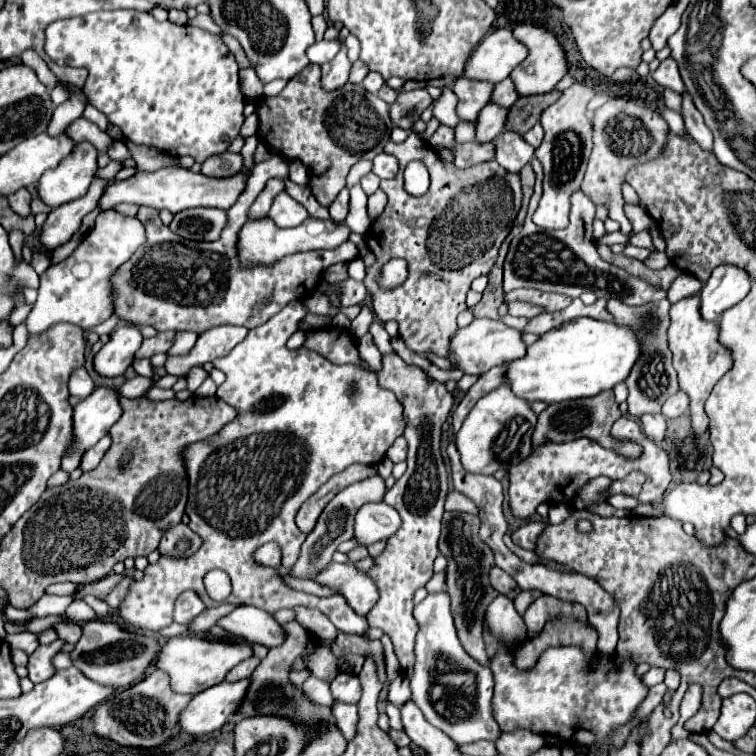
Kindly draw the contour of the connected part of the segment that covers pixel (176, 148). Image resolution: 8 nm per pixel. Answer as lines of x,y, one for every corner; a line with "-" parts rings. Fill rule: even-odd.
110,10
110,12
92,12
88,16
80,16
80,18
68,18
68,20
56,20
52,24
46,26
46,44
44,44
44,52
50,56
52,62
60,64
60,66
84,66
88,68
88,78
82,86
82,92
86,94
88,102
98,108
100,112
106,114
106,118
110,120
110,124
118,126
122,130
122,134
134,142
134,144
146,144
152,148
158,148
170,156
192,156
196,162
204,162
206,158
224,152
230,142
240,134
240,128
244,124
244,96
240,92
240,84
238,84
238,64
232,58
228,46
222,42
220,34
210,34
202,28
194,28
194,26
178,26
172,22
156,22
152,18
152,14
148,12
136,12
136,10

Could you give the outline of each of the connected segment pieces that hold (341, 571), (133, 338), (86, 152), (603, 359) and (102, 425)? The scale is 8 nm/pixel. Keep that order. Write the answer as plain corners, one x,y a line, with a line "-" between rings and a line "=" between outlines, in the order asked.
330,564
314,580
320,584
340,588
340,594
346,596
348,604
358,614
368,614
370,608
378,600
376,584
372,584
372,580
368,580
366,572
356,570
352,564
=
132,324
118,326
112,332
110,340
94,356
94,370
106,378
122,376
126,368
132,364
140,344
142,344
142,334
136,326
=
90,142
76,144
56,168
44,172
38,182
38,196
50,208
84,196
98,170
96,158
98,150
=
578,318
542,334
534,344
528,346
524,358
502,364
504,380
518,398
528,402
542,400
552,404
596,396
602,390
626,380
638,352
640,342
630,328
620,328
614,322
=
102,386
74,406
76,444
72,452
62,460
62,470
66,472
76,470
82,454
88,448
92,448
102,436
108,434
112,424
122,416
122,406
118,398
120,392
116,388

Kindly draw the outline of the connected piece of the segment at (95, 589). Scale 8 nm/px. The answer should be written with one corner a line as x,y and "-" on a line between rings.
108,574
104,580
94,582
94,584
86,584
81,590
76,591
75,600
82,600
86,595
93,595
97,599
104,601
106,594
112,590
112,586
120,580
122,576
118,574

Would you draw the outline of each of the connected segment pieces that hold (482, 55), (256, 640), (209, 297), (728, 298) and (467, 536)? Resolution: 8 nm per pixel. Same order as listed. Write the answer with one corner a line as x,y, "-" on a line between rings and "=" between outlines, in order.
506,28
494,30
488,34
470,54
470,58
464,64
464,70
460,76
444,76
428,81
434,87
452,86
458,78
468,80
484,80
498,84
500,80
508,78
510,72
524,60
526,48
512,40
512,32
=
238,606
228,616
220,618
218,624
224,624
224,628
228,628
236,638
242,638
248,644
262,644
266,648
280,646
286,638
284,626
278,624
272,614
254,606
=
274,154
270,160
260,162
252,168
252,176
248,178
246,190
238,196
236,204
232,204
232,208
228,208
226,226
224,226
220,238
214,242
190,242
186,238
180,238
168,226
162,224
156,208
142,206
138,212
138,220
146,226
148,240
144,246
140,246
136,250
132,260
128,260
128,264
124,264
124,268
120,268
120,272
116,272
116,276
112,276
112,286
116,292
114,312
120,316
120,320
128,320
136,326
148,324
148,326
154,326
158,332
162,332
162,330
192,330
196,334
202,334
214,326
226,326
226,324
244,326
250,330
250,328
256,328
256,326
264,324
266,320
270,320
288,302
304,300
304,298
312,296
314,290
318,288
318,282
322,282
320,278
322,278
324,270
328,270
330,266
340,264
340,262
350,262
358,256
358,248
350,240
346,240
334,250
312,250
312,252
288,256
288,258
280,260
280,264
274,264
272,268
244,268
244,272
240,272
240,264
236,264
236,250
234,250
236,248
236,230
240,230
240,224
244,224
244,220
248,220
248,208
256,200
260,188
266,188
266,182
272,178
278,178
278,180
288,178
288,160
278,154
=
736,266
714,268
710,280
700,290
700,314
704,320
714,322
722,316
722,310
736,306
748,292
752,280
=
446,512
446,532
442,532
438,548
440,548
440,554
448,558
446,584
448,584
448,594
452,598
452,614
454,614
462,648
476,662
488,664
480,620
484,618
484,608
498,596
498,592
490,586
490,580
488,580
488,572
494,566
494,556
492,556
492,550
480,540
478,528
480,528
478,516
464,514
464,512

